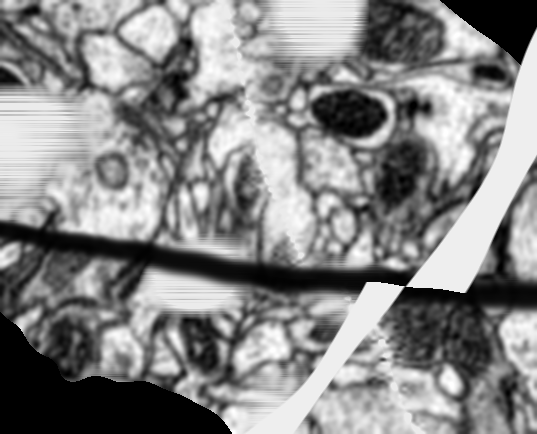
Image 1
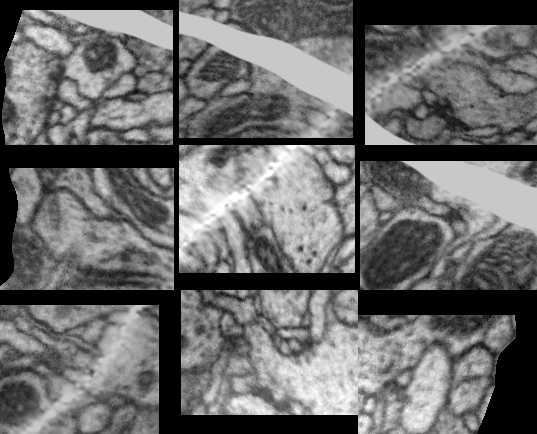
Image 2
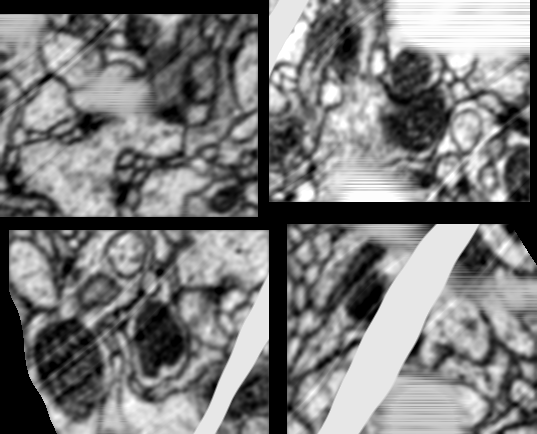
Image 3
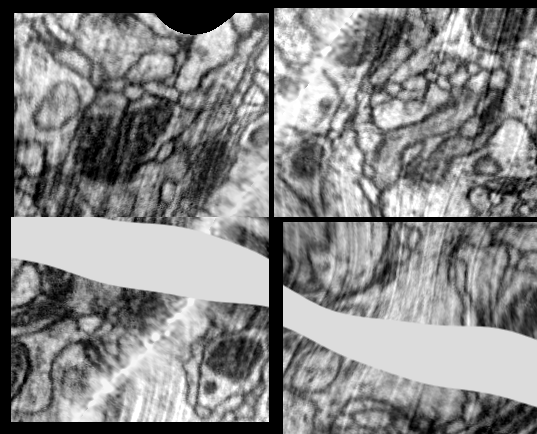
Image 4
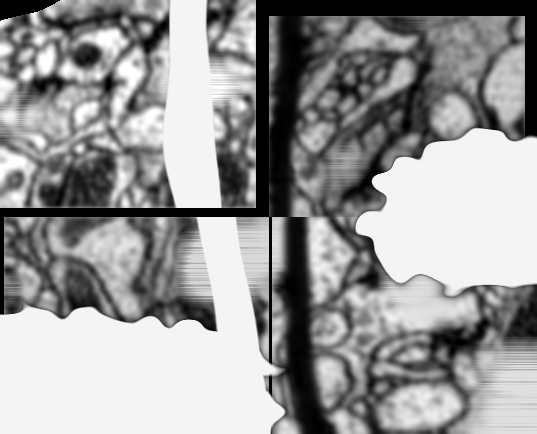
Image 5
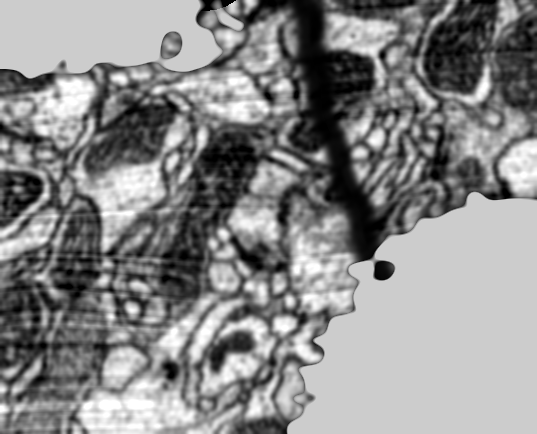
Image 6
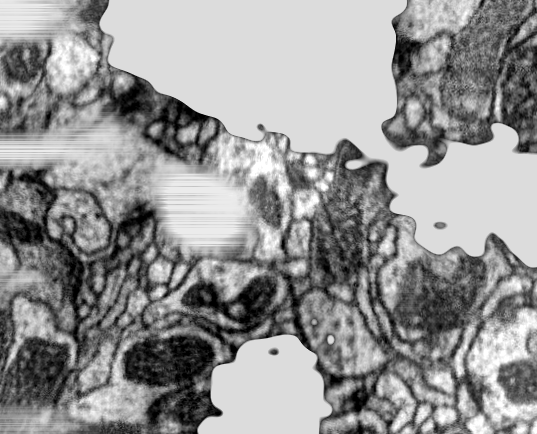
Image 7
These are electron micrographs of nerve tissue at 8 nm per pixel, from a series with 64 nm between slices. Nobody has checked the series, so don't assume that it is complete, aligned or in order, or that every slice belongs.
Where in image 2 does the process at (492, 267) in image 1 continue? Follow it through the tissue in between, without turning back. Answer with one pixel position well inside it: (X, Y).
(416, 128)

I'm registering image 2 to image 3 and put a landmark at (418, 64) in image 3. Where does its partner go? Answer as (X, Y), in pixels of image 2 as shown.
(219, 64)

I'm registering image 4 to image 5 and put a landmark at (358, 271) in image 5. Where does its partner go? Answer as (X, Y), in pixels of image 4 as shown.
(386, 256)

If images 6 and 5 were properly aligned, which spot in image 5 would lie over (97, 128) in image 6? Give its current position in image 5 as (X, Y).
(33, 200)

